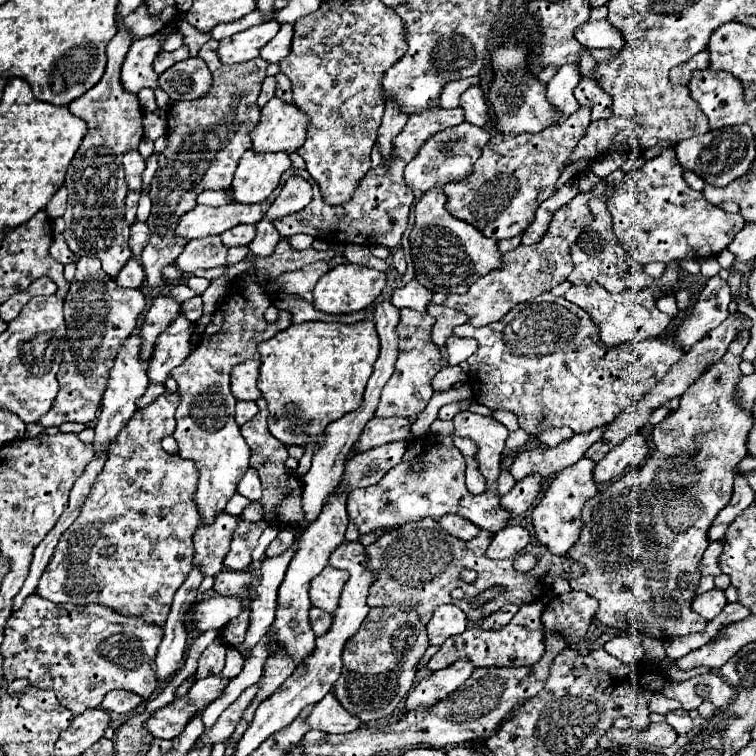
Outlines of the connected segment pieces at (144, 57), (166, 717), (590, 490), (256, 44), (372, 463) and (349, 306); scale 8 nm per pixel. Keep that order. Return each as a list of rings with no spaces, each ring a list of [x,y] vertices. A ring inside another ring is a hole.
[[[149,35],[149,37],[137,39],[131,45],[131,49],[123,61],[123,67],[121,67],[123,89],[129,93],[139,93],[141,89],[151,87],[155,91],[157,104],[162,109],[171,107],[174,102],[157,85],[159,75],[155,75],[155,71],[153,71],[153,59],[157,57],[157,51],[167,37],[169,35],[163,35],[163,39],[159,39],[159,35]]]
[[[227,647],[227,663],[223,667],[223,671],[219,675],[211,675],[211,677],[205,677],[205,679],[197,679],[193,683],[193,687],[189,689],[189,693],[183,697],[183,699],[177,699],[173,701],[171,705],[165,705],[163,709],[159,709],[149,721],[147,721],[147,729],[153,737],[159,737],[159,739],[173,739],[179,735],[179,731],[183,731],[183,727],[197,715],[201,713],[209,703],[213,703],[227,687],[227,683],[237,677],[243,669],[243,657],[239,655],[239,651],[235,647]]]
[[[587,457],[579,459],[579,463],[575,463],[571,467],[565,467],[551,481],[543,499],[539,501],[539,505],[535,505],[535,509],[531,513],[535,535],[537,535],[539,543],[549,547],[549,551],[555,555],[565,555],[579,539],[581,525],[583,525],[581,523],[581,509],[587,499],[597,495],[597,485],[593,481],[593,467],[595,467],[595,463]]]
[[[267,21],[261,25],[255,25],[247,31],[235,33],[229,39],[219,41],[219,57],[223,63],[243,63],[249,59],[259,57],[259,51],[263,45],[269,43],[271,37],[275,37],[279,31],[279,23]]]
[[[401,439],[395,443],[385,443],[383,447],[375,447],[371,451],[363,451],[363,453],[353,455],[347,461],[347,467],[343,473],[345,475],[343,483],[335,489],[335,493],[343,491],[343,489],[357,489],[357,487],[375,485],[391,467],[401,463],[401,457],[409,445],[411,445],[409,439]]]
[[[343,263],[343,265],[337,265],[335,269],[327,271],[319,279],[319,283],[315,285],[315,291],[313,291],[313,297],[315,297],[313,305],[319,311],[331,313],[331,315],[349,315],[349,313],[367,309],[385,289],[385,281],[387,279],[385,279],[383,271],[371,269],[365,265],[355,265],[355,263]]]

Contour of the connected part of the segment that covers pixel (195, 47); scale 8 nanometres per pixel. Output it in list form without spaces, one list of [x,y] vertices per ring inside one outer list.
[[[185,19],[179,21],[179,33],[183,35],[183,41],[185,41],[185,45],[189,47],[191,57],[197,57],[199,49],[201,49],[201,47],[211,39],[209,33],[201,33],[201,31],[197,31],[197,29],[191,27]]]

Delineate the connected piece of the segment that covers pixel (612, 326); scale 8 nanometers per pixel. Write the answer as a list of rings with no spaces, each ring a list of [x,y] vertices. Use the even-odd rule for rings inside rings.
[[[597,283],[573,285],[565,293],[565,299],[589,313],[591,321],[599,327],[599,337],[601,337],[603,345],[607,345],[607,347],[623,345],[627,341],[643,341],[643,339],[659,337],[661,333],[665,333],[667,325],[671,323],[671,317],[663,315],[655,307],[655,297],[649,289],[637,291],[637,293],[635,291],[623,291],[619,295],[613,295],[613,293],[605,291],[603,287],[599,287]]]

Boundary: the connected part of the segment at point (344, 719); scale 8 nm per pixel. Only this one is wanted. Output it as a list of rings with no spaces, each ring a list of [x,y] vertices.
[[[331,693],[315,705],[313,713],[307,717],[307,723],[311,729],[319,729],[323,733],[351,733],[361,725],[361,721],[343,709],[343,705]]]

